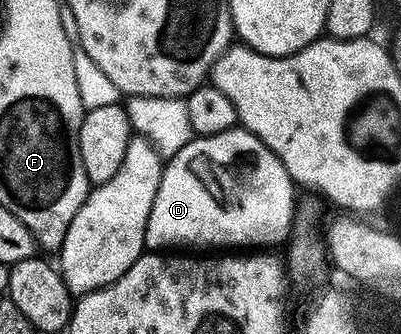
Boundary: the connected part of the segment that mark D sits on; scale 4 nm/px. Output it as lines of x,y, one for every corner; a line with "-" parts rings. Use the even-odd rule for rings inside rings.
235,127
222,133
195,136
165,164
154,209
146,225
144,245
148,249
264,249
267,243
283,244
291,236
296,184
277,155
248,130

